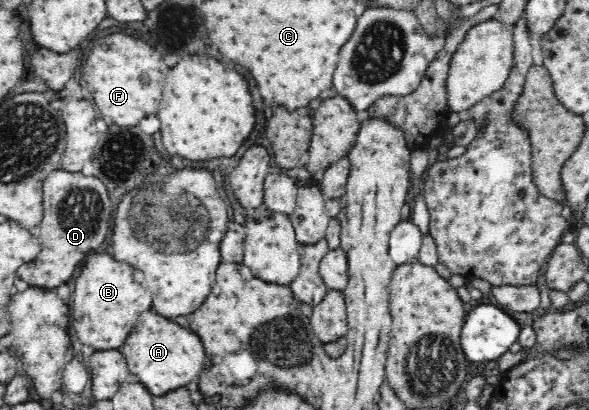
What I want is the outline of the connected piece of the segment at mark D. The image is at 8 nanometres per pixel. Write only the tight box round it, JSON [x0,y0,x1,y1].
[17,170,114,288]

